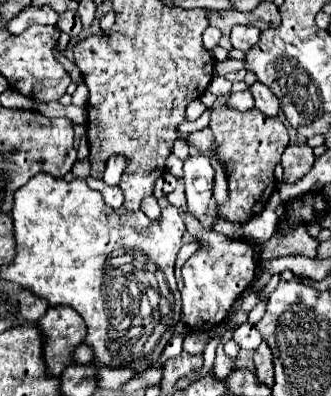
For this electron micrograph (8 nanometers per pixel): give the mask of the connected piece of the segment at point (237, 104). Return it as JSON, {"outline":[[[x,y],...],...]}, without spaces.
{"outline":[[[243,90],[243,92],[231,94],[229,100],[225,102],[225,106],[231,110],[237,110],[237,112],[247,112],[255,106],[255,100],[253,100],[253,94],[249,90]]]}

